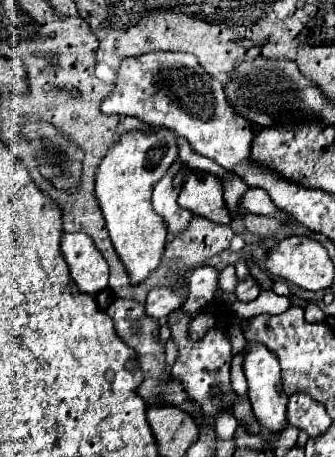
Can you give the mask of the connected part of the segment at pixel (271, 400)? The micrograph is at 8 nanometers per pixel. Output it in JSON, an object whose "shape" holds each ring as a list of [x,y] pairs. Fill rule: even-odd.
{"shape":[[[246,343],[244,347],[244,375],[248,381],[248,397],[252,403],[252,409],[258,417],[258,421],[262,423],[262,427],[266,431],[282,431],[288,427],[286,421],[286,403],[288,403],[288,395],[282,389],[280,383],[280,365],[276,361],[276,355],[272,351],[268,351],[266,345],[260,343]]]}

